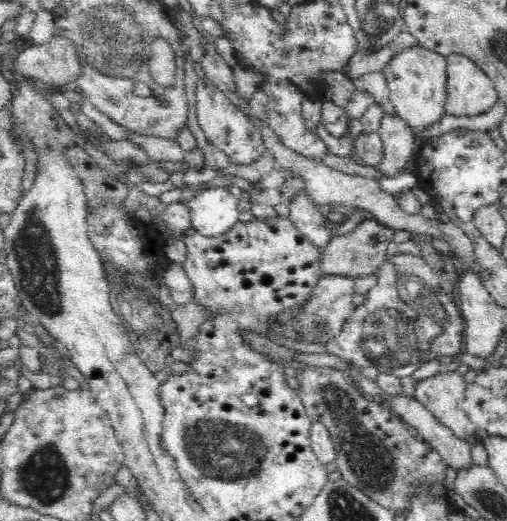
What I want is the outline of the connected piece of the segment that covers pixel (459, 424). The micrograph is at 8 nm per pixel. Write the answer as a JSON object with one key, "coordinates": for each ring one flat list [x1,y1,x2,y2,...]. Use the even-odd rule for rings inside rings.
{"coordinates":[[458,370,436,372,415,384,413,397,427,407,442,425,449,427,456,436,475,442,477,427,468,418,464,401,466,399,465,376]]}

